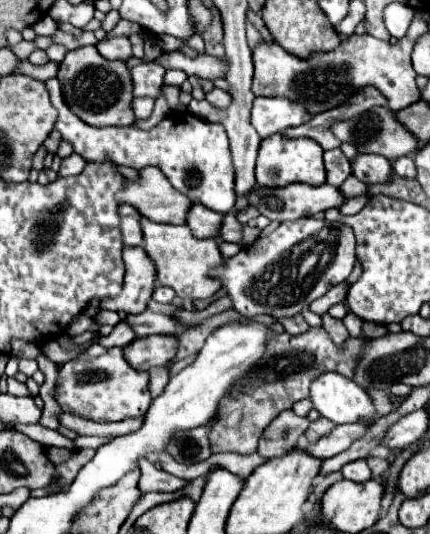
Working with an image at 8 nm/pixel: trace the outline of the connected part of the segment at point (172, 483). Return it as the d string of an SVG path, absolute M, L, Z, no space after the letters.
M140 459L140 469L142 469L142 477L140 477L140 491L142 493L174 493L180 491L188 485L186 479L178 479L162 469L156 469L152 463L148 463L146 459Z

